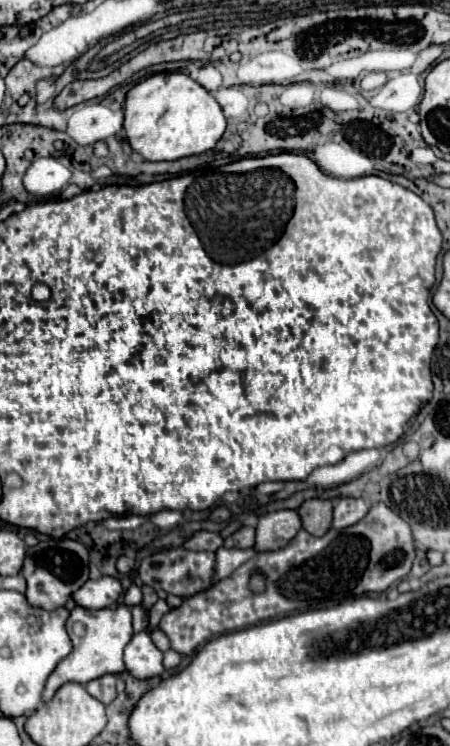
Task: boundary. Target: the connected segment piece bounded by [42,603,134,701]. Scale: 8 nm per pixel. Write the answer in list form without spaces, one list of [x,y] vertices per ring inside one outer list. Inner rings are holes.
[[[120,603],[116,609],[98,609],[98,611],[90,611],[90,609],[82,609],[82,607],[74,607],[66,629],[70,633],[72,645],[74,645],[74,653],[70,653],[70,657],[62,659],[58,663],[58,669],[54,669],[54,673],[48,677],[46,689],[42,699],[50,701],[54,697],[54,693],[64,685],[64,683],[88,683],[92,679],[98,679],[102,675],[116,675],[116,673],[124,673],[124,661],[122,661],[122,651],[126,647],[126,643],[132,639],[134,631],[132,631],[132,613],[130,607],[126,607],[124,603]]]

